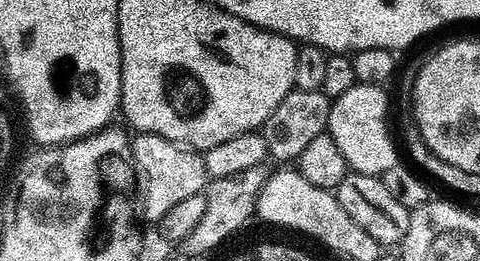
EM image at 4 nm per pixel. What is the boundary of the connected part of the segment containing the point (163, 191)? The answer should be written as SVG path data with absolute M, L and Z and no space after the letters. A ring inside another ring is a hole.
M161 146L165 148L140 148L134 147L131 157L133 170L138 182L145 188L143 202L145 214L151 219L148 221L158 222L164 218L167 212L175 208L184 200L203 194L206 191L211 177L207 174L204 157L196 151L181 146Z

